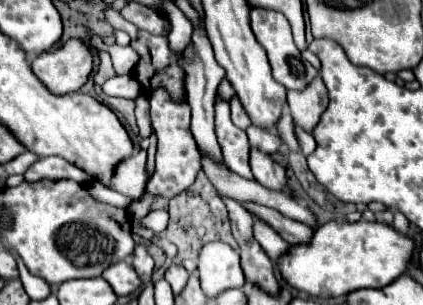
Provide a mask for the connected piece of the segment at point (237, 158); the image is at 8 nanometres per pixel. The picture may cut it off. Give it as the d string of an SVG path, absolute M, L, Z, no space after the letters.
M215 97L215 133L227 167L245 179L253 179L249 169L251 147L247 135L243 129L233 125L229 117L229 103L221 97Z

